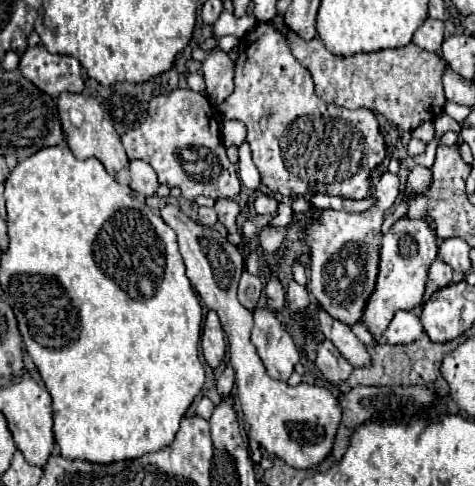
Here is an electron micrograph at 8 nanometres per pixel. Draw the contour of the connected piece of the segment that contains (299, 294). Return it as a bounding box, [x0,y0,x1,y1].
[286,281,310,311]

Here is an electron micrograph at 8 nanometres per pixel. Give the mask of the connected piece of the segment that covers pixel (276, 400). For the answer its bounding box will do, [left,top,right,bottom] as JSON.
[160,205,340,469]

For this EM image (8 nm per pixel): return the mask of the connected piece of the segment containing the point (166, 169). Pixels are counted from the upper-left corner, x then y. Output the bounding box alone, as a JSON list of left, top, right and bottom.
[122,89,240,201]

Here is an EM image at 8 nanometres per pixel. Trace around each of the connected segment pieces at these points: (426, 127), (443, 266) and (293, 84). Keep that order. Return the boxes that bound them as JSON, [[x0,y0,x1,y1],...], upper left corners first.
[[412,121,434,141],[428,259,454,287],[220,23,386,199]]

